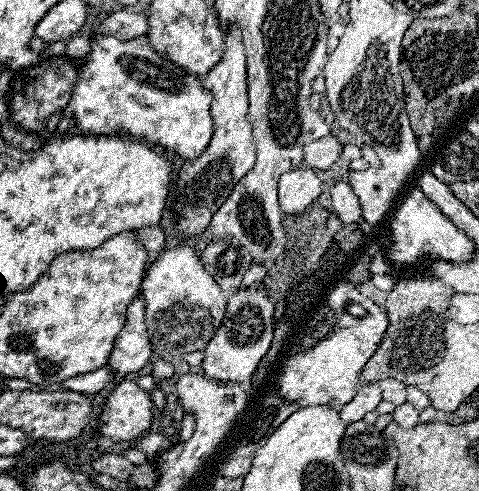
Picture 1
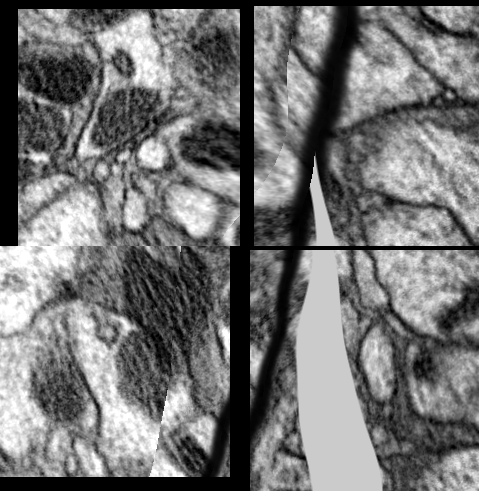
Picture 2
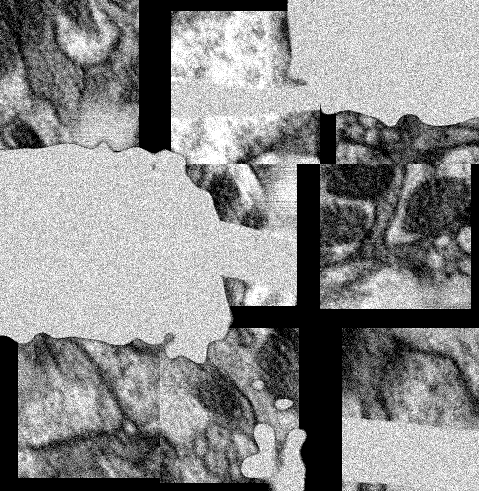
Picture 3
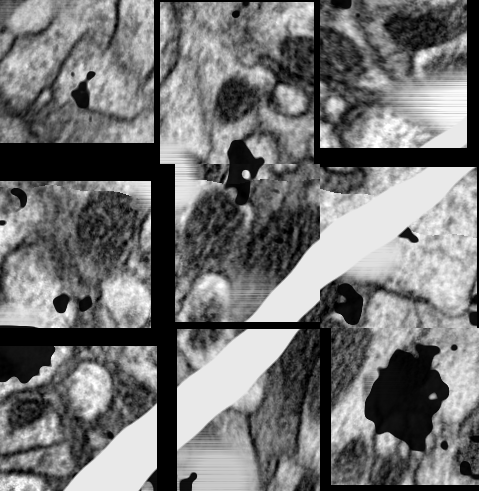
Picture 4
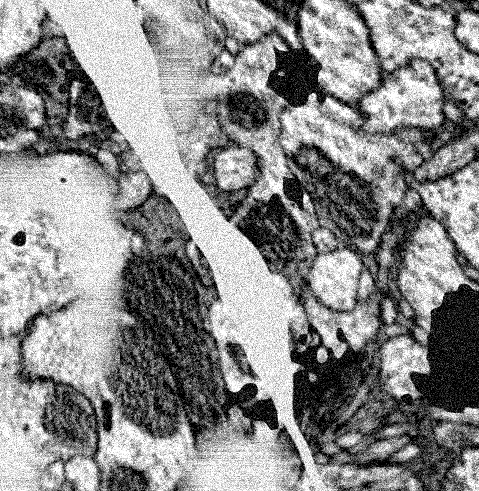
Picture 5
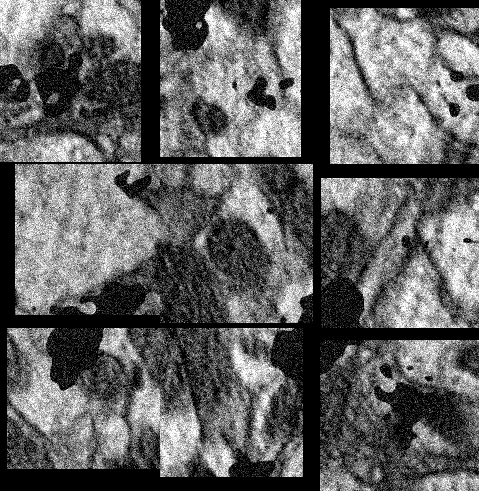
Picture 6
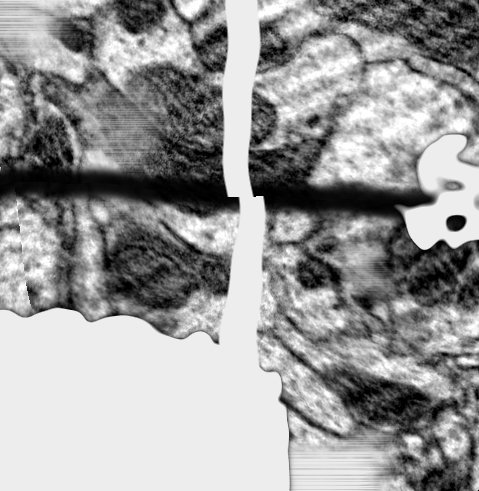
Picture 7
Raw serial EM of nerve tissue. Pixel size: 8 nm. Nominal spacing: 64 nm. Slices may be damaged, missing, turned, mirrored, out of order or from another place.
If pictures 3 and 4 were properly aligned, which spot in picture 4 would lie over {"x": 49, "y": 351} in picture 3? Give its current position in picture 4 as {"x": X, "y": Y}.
{"x": 115, "y": 30}

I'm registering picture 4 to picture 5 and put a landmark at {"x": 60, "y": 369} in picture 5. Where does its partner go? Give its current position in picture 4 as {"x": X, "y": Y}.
{"x": 412, "y": 338}

